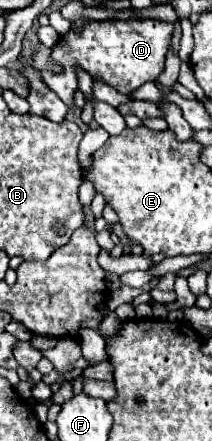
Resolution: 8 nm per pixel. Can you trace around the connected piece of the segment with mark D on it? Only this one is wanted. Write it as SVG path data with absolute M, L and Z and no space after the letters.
M158 19L144 21L88 21L82 31L68 31L52 47L52 63L62 67L60 73L42 69L40 75L44 83L70 107L74 105L74 93L78 91L76 67L84 69L96 81L104 81L116 91L128 95L164 71L164 61L168 53L168 43L172 39L172 23Z

